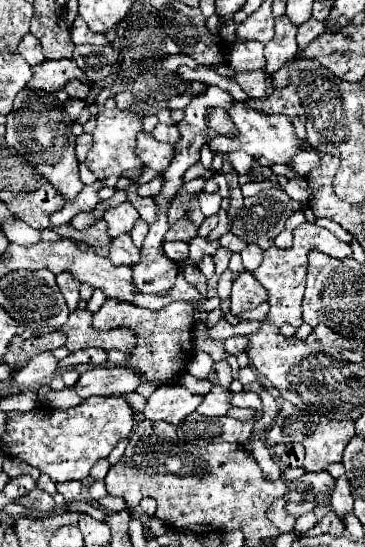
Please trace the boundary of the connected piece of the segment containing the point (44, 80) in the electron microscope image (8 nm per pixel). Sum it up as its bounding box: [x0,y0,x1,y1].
[28,60,94,92]

